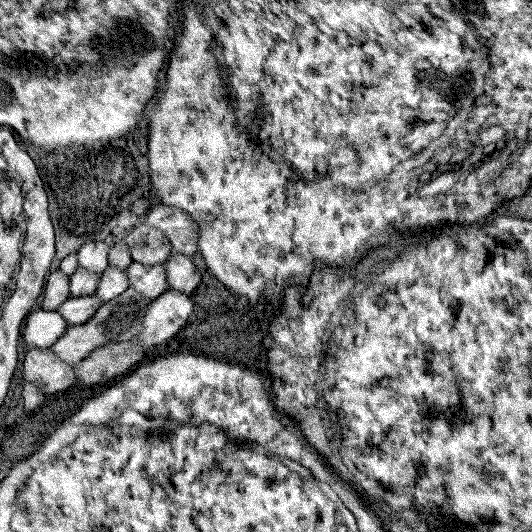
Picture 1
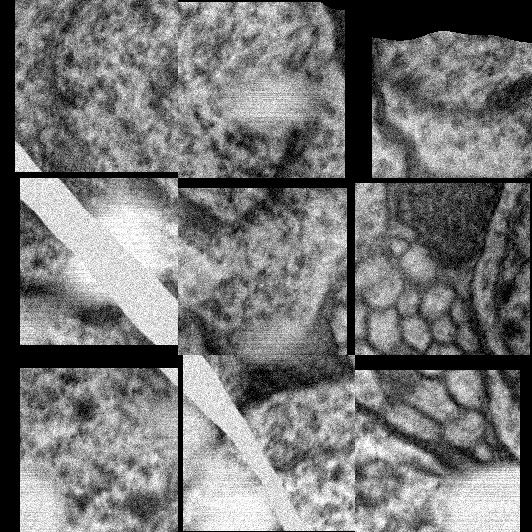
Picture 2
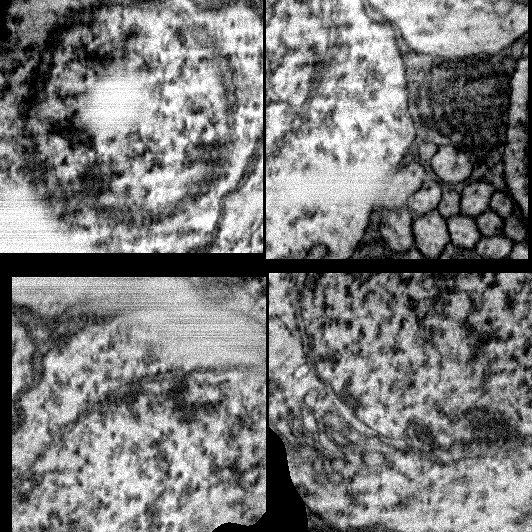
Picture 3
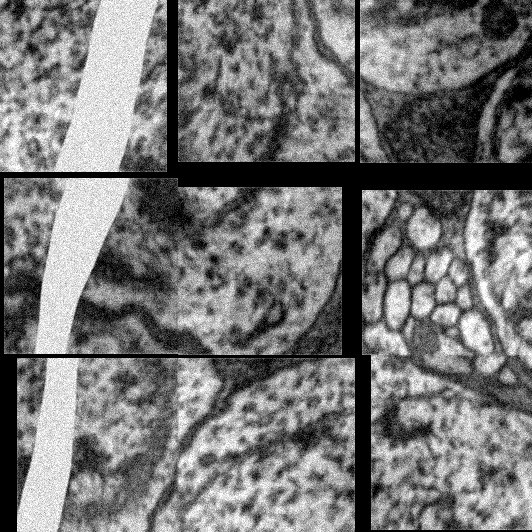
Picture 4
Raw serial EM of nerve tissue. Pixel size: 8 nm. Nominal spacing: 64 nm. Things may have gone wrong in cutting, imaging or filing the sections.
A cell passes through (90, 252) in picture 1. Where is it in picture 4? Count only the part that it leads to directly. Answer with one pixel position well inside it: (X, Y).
(436, 265)

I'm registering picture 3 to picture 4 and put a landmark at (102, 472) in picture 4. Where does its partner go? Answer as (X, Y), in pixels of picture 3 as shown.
(160, 161)

